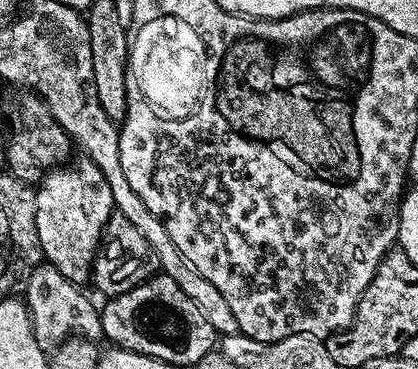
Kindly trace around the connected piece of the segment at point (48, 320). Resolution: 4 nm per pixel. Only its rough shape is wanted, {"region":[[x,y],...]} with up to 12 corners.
{"region":[[50,265],[25,280],[33,333],[104,338],[103,316]]}

